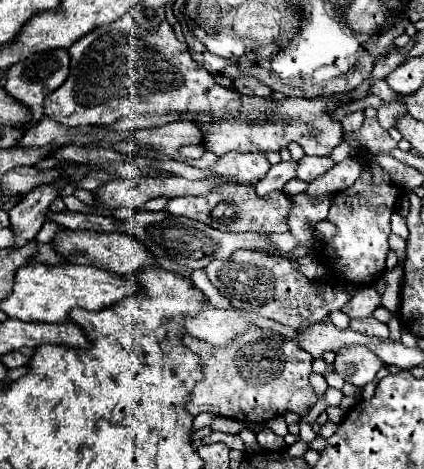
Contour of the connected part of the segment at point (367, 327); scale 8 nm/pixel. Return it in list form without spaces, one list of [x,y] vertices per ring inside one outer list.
[[[367,317],[361,321],[351,321],[351,325],[355,331],[365,331],[365,335],[377,335],[377,339],[387,339],[389,337],[389,327],[381,321],[377,321],[375,317]]]

